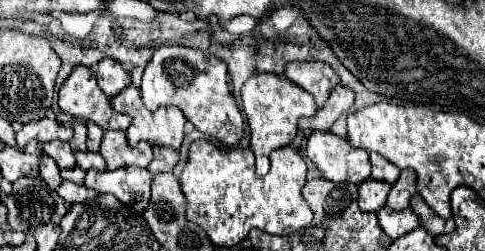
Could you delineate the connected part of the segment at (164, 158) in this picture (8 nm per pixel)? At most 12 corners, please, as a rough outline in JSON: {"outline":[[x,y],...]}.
{"outline":[[152,147],[154,159],[148,165],[152,175],[172,171],[178,151]]}

